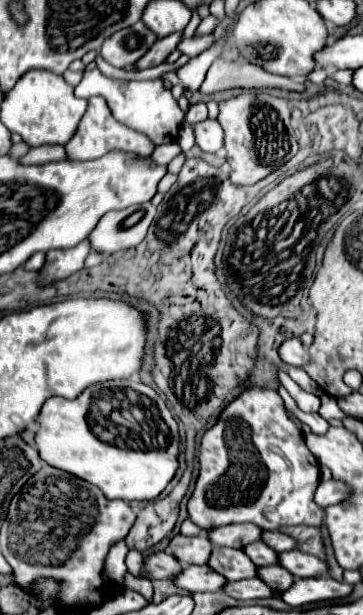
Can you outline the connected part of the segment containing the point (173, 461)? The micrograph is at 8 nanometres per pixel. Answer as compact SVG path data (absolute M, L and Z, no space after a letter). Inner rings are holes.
M125 378L121 384L117 384L117 380L115 384L109 380L93 386L95 394L91 388L87 388L75 400L51 396L43 404L37 416L39 430L35 434L35 448L41 460L101 488L107 498L121 498L127 502L157 498L179 466L177 420L167 410L165 400L143 384L137 400L133 400L135 394L129 394L131 380L125 382ZM113 396L127 398L117 400L113 406Z

